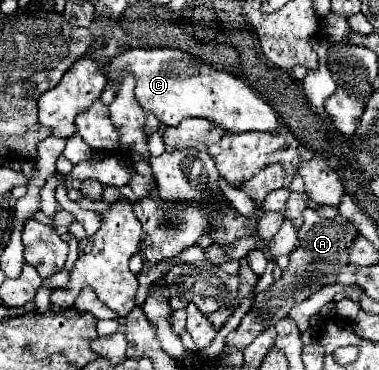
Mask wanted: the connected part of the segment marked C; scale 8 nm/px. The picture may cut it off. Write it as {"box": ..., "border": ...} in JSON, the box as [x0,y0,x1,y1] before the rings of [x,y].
{"box":[103,49,279,133],"border":[[[131,49],[119,57],[113,57],[103,71],[109,79],[117,77],[117,71],[131,71],[137,81],[135,97],[139,105],[153,111],[165,125],[179,125],[183,117],[207,119],[229,133],[275,133],[279,125],[277,113],[239,77],[209,69],[205,63],[199,63],[193,55],[181,49]]]}

